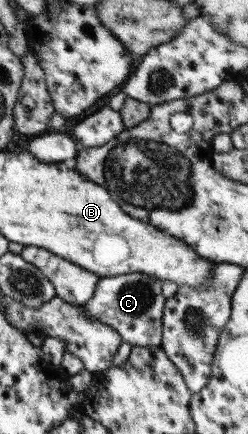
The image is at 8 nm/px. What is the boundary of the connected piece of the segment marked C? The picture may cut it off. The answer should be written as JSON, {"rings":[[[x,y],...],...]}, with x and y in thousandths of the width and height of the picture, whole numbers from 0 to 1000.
{"rings":[[[520,627],[476,636],[403,638],[371,687],[327,705],[335,724],[452,753],[524,797],[641,797],[649,790],[649,733],[665,689],[649,675],[649,650],[605,634]]]}

